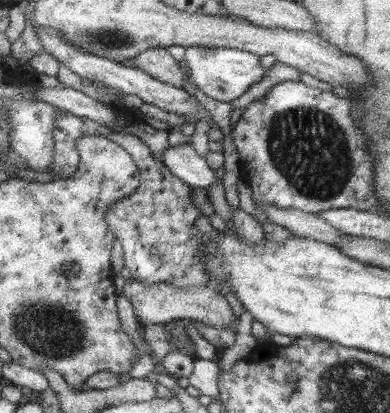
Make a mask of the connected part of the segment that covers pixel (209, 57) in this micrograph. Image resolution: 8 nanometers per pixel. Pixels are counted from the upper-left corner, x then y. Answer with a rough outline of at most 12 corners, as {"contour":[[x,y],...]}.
{"contour":[[185,48],[187,79],[231,102],[267,69],[237,48]]}

